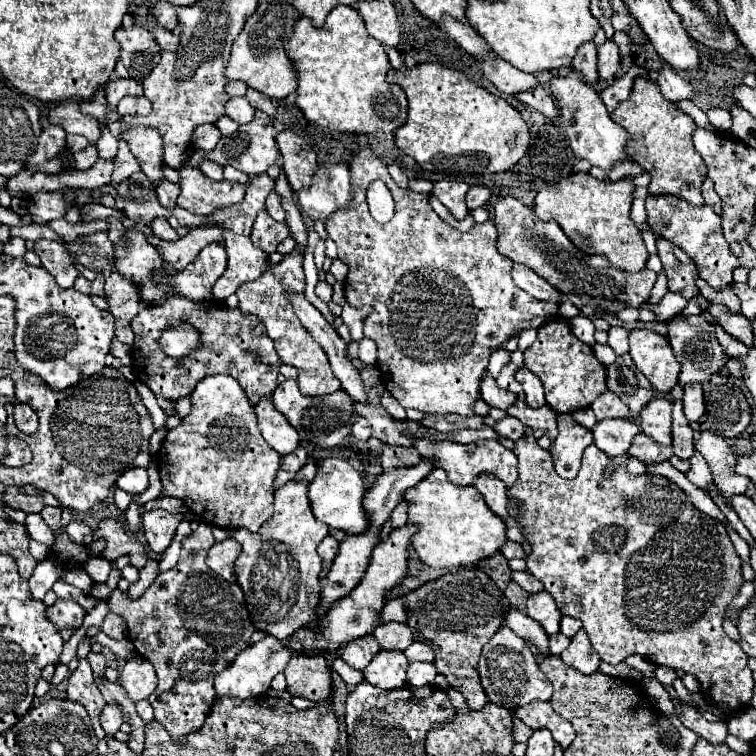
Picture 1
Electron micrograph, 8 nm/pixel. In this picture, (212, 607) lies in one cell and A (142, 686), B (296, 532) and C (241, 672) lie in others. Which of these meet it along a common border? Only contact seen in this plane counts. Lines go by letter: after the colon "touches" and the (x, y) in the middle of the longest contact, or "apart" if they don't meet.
A: touches (154, 670)
B: touches (245, 604)
C: touches (226, 667)

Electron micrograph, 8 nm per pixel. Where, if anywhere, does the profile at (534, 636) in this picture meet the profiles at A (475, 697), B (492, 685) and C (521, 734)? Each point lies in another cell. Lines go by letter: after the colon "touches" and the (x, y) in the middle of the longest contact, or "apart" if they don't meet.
A: touches (506, 615)
B: touches (516, 633)
C: apart

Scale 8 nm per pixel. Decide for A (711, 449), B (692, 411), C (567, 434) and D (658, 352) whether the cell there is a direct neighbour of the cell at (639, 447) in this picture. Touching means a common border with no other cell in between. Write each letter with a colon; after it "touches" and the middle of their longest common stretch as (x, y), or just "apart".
A: apart
B: apart
C: apart
D: apart

